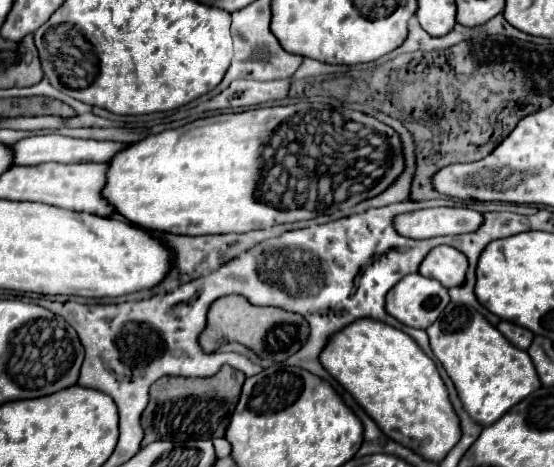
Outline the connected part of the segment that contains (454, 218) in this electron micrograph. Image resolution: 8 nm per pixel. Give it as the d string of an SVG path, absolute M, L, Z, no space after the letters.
M436 207L396 217L396 231L412 239L430 239L436 235L460 235L480 229L482 213L468 207Z

